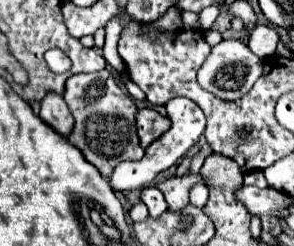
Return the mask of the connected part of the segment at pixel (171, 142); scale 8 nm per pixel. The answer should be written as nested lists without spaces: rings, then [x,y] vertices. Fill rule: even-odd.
[[[173,98],[173,100],[169,100],[165,104],[165,108],[167,108],[167,118],[171,120],[171,128],[163,136],[159,136],[153,144],[147,146],[145,156],[139,162],[121,162],[113,170],[111,188],[115,192],[135,192],[135,190],[141,190],[145,186],[151,186],[153,178],[157,174],[165,172],[167,168],[171,168],[193,144],[197,144],[199,136],[203,134],[203,130],[205,130],[205,114],[193,100]]]

